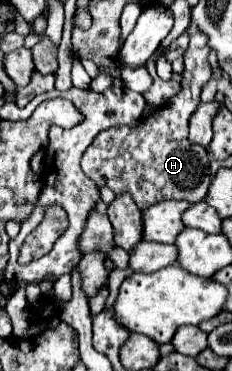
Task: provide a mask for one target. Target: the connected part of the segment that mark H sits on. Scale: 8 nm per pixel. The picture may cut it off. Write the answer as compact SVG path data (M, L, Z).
M194 24L186 28L186 34L190 36L190 44L188 44L188 50L184 52L186 68L182 72L182 90L174 98L170 98L166 104L162 104L160 110L156 110L152 116L142 116L136 126L132 128L116 126L116 128L102 130L82 156L82 170L90 180L94 180L98 186L108 186L117 195L130 191L134 202L141 210L150 208L152 204L162 202L162 200L188 200L192 204L200 202L206 196L208 186L210 186L208 154L202 146L192 146L188 142L188 118L200 104L202 86L212 80L212 68L208 62L210 50L208 50L204 34L200 34L200 30L196 30Z

